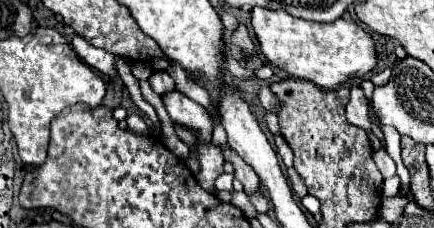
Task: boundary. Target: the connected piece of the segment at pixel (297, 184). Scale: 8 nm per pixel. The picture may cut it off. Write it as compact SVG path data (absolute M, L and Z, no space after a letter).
M294 168L288 170L288 178L290 178L290 186L292 186L292 190L294 190L300 198L304 198L304 196L306 196L306 186L304 186L302 178L298 176L298 172L296 172Z

